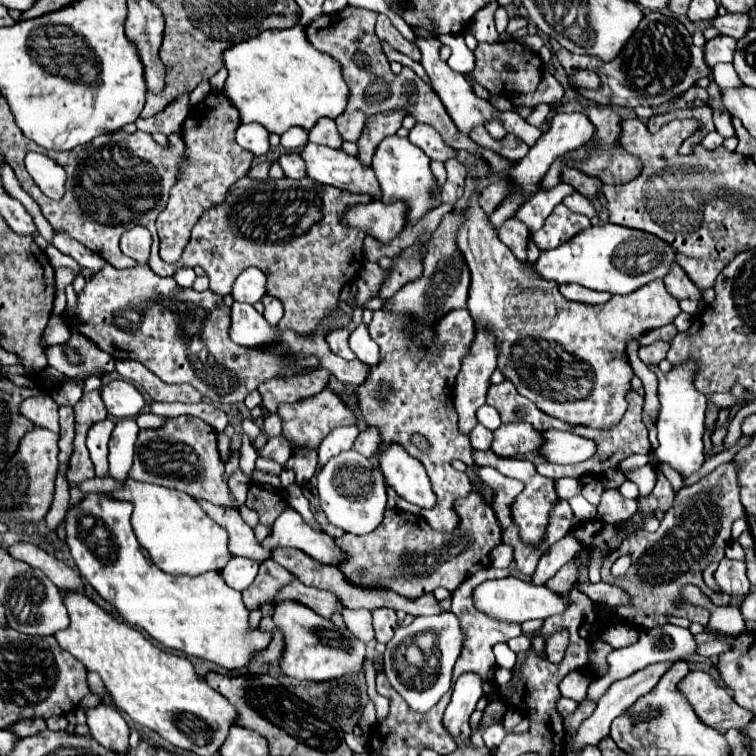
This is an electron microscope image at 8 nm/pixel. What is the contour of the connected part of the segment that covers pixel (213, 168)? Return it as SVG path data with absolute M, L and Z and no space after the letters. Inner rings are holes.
M212 90L200 104L196 104L182 124L184 160L178 166L178 178L170 190L170 200L162 216L158 216L160 256L166 262L178 262L186 244L190 242L190 230L198 222L200 214L216 202L226 198L228 188L246 176L254 156L240 148L234 134L240 126L240 114L222 90Z

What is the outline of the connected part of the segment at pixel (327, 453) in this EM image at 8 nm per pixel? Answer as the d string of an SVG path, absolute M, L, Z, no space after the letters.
M352 424L352 426L340 426L336 430L332 430L320 444L320 466L326 464L326 460L330 460L332 456L344 452L344 450L350 450L354 446L354 440L356 436L360 434L358 426Z

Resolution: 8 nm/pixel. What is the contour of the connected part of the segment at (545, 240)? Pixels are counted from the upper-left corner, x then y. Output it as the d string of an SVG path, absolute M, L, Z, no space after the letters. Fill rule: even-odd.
M558 204L554 212L546 218L546 224L531 234L540 250L552 250L568 242L576 232L590 226L590 220L582 214L568 210L564 204Z

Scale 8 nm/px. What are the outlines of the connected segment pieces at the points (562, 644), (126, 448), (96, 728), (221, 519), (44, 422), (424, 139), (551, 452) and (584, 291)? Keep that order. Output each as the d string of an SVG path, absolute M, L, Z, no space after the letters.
M560 630L560 632L554 632L552 636L545 642L545 651L548 659L552 664L558 664L562 658L564 658L564 652L566 652L566 646L568 646L568 632L566 630Z
M118 420L116 428L112 432L110 438L110 470L108 476L118 480L118 482L126 482L128 480L128 472L132 468L132 458L134 458L134 442L138 438L138 424L134 420Z
M100 702L94 708L86 710L86 718L88 718L90 734L98 744L102 744L104 748L110 748L114 752L128 750L130 728L114 706Z
M198 500L198 504L204 508L204 512L214 522L218 522L222 528L228 530L232 556L250 558L250 560L254 560L258 564L272 558L272 550L262 548L262 544L254 536L254 530L242 520L240 512L234 512L234 510L228 510L228 508L218 508L214 504L204 504L202 500Z
M38 394L38 396L26 398L20 406L20 414L26 416L36 426L48 428L52 432L60 432L58 404L52 400L50 394Z
M418 122L418 124L410 130L408 138L410 138L412 144L416 144L418 148L422 148L422 150L426 152L426 156L430 156L432 160L446 162L446 160L450 160L450 158L456 158L456 150L450 148L450 146L442 140L442 136L440 136L434 128L430 128L430 126L426 126L426 124L420 124L420 122Z
M546 430L542 432L542 446L538 454L552 464L578 464L596 452L594 442L572 432Z
M562 284L560 292L570 302L606 302L610 298L608 292L590 292L588 288L582 288L578 284Z

